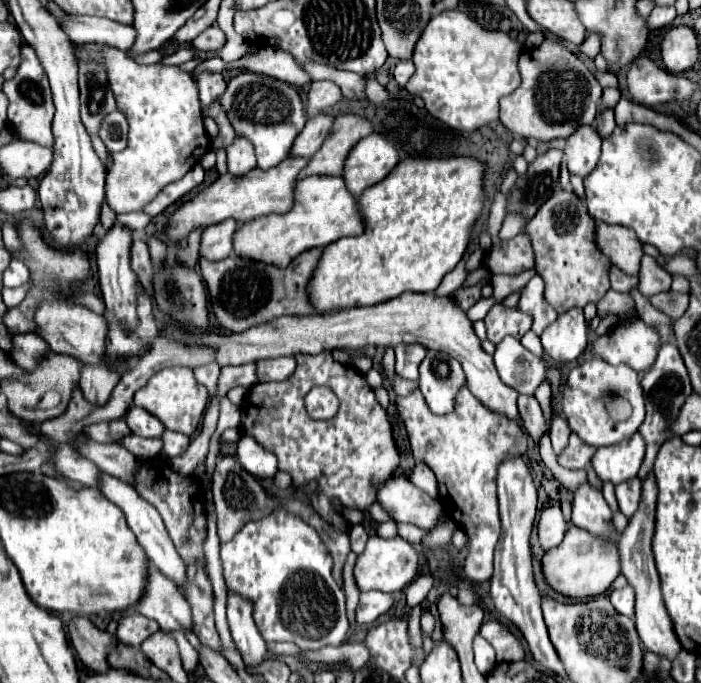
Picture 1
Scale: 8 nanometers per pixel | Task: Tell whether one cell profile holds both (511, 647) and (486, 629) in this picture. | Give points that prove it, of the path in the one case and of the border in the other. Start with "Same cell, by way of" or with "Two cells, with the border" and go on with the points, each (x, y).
Same cell, by way of (499, 636)

